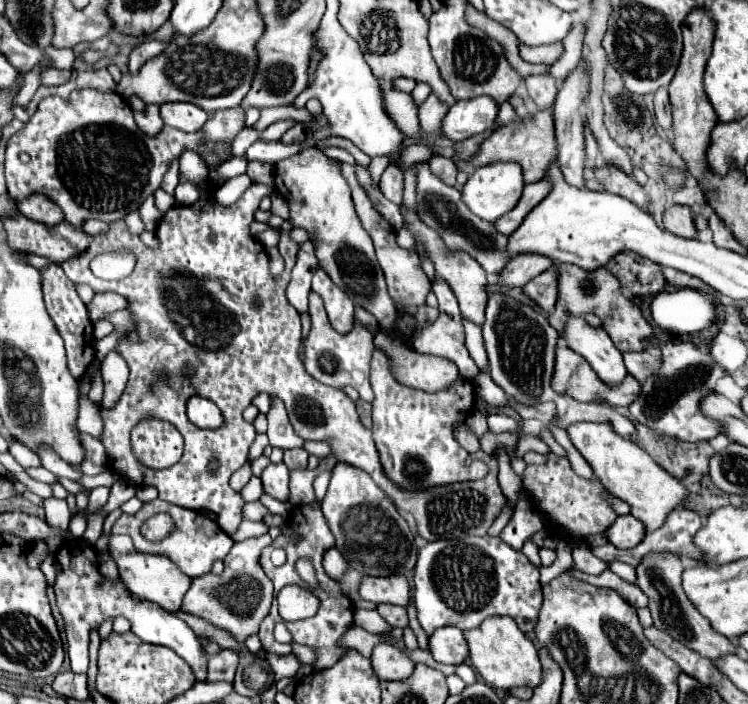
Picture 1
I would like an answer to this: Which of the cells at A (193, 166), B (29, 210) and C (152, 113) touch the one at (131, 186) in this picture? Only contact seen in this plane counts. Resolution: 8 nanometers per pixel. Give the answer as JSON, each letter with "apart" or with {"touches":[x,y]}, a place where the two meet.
{"A":{"touches":[198,157]},"B":{"touches":[46,198]},"C":{"touches":[142,129]}}

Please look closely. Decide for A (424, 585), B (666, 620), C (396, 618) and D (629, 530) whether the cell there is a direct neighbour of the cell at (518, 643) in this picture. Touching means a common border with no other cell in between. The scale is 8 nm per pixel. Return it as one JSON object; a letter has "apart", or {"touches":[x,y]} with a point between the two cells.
{"A":{"touches":[498,615]},"B":"apart","C":"apart","D":"apart"}

